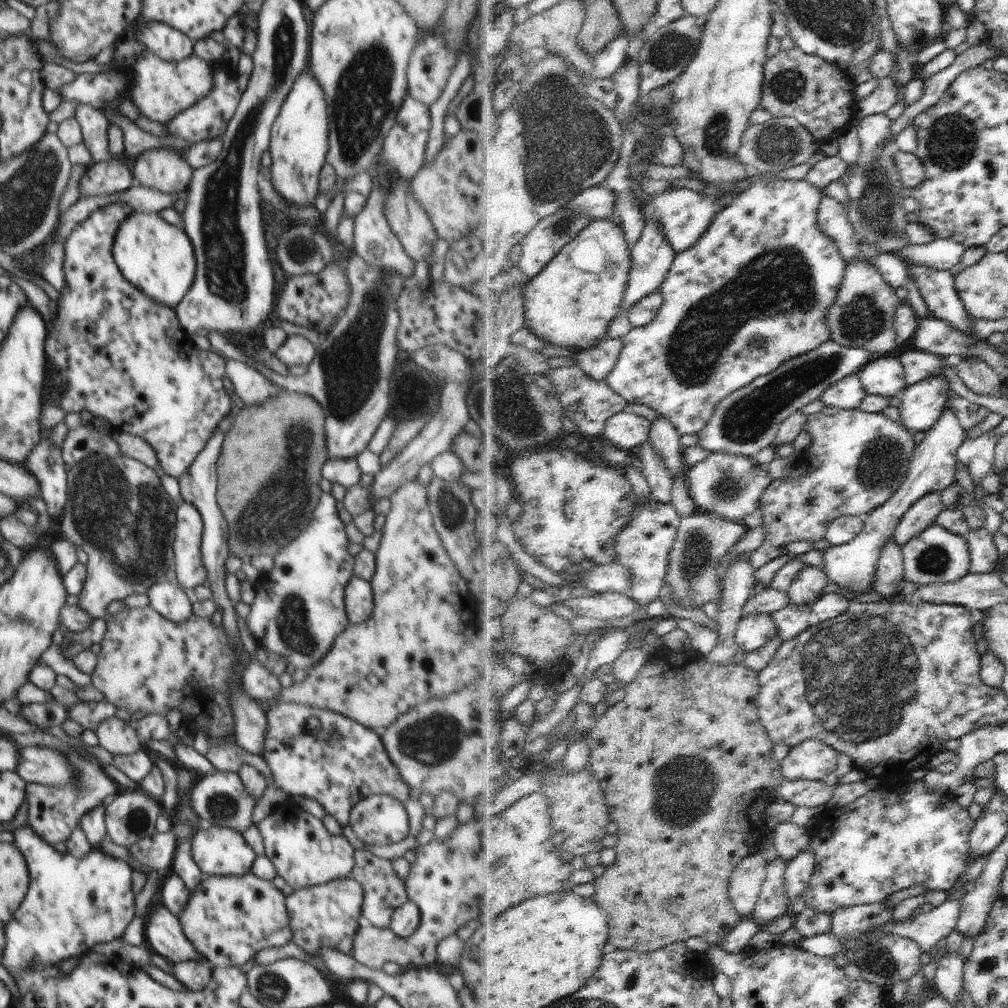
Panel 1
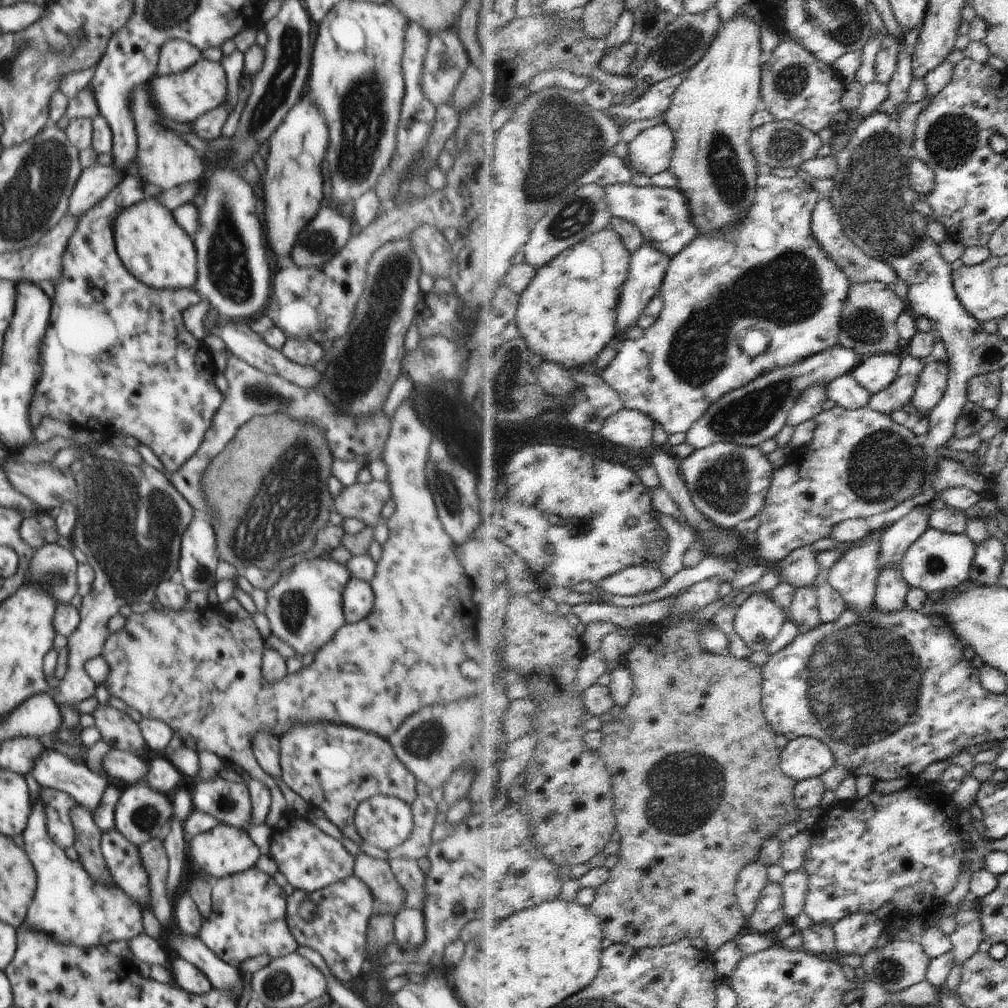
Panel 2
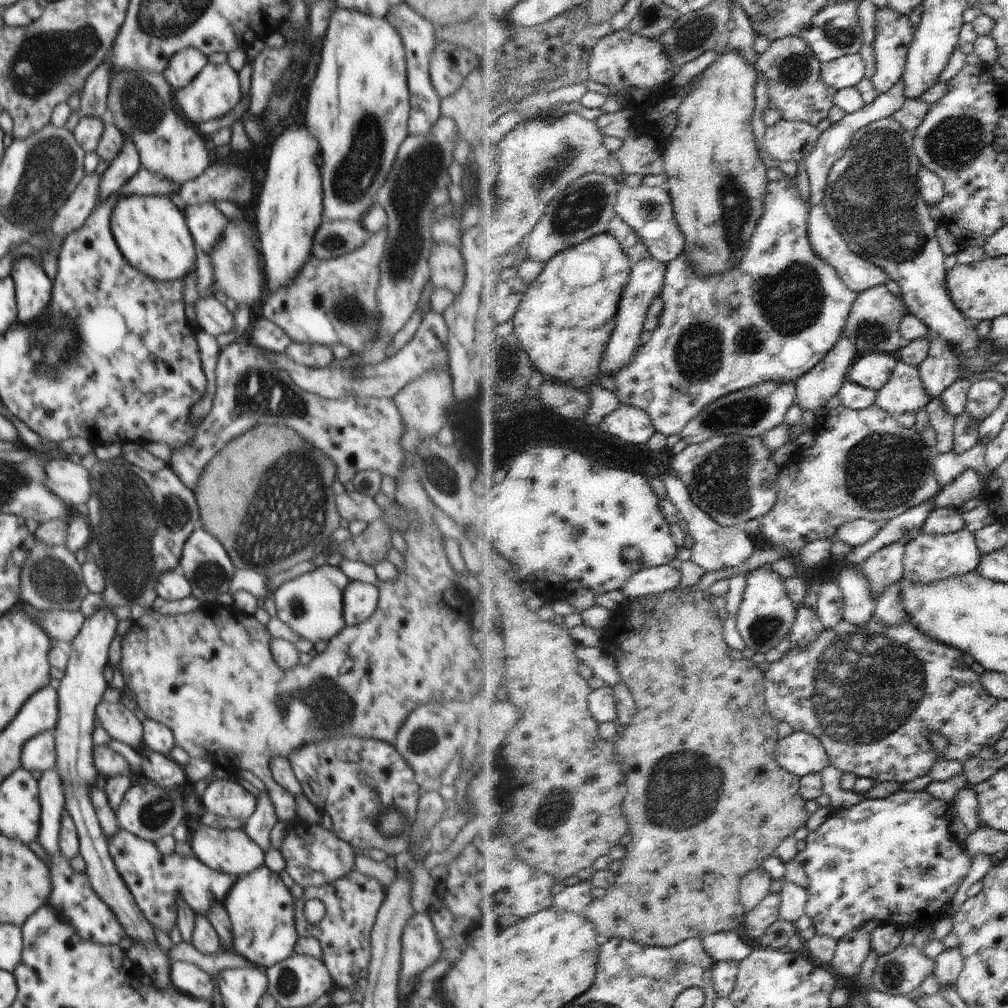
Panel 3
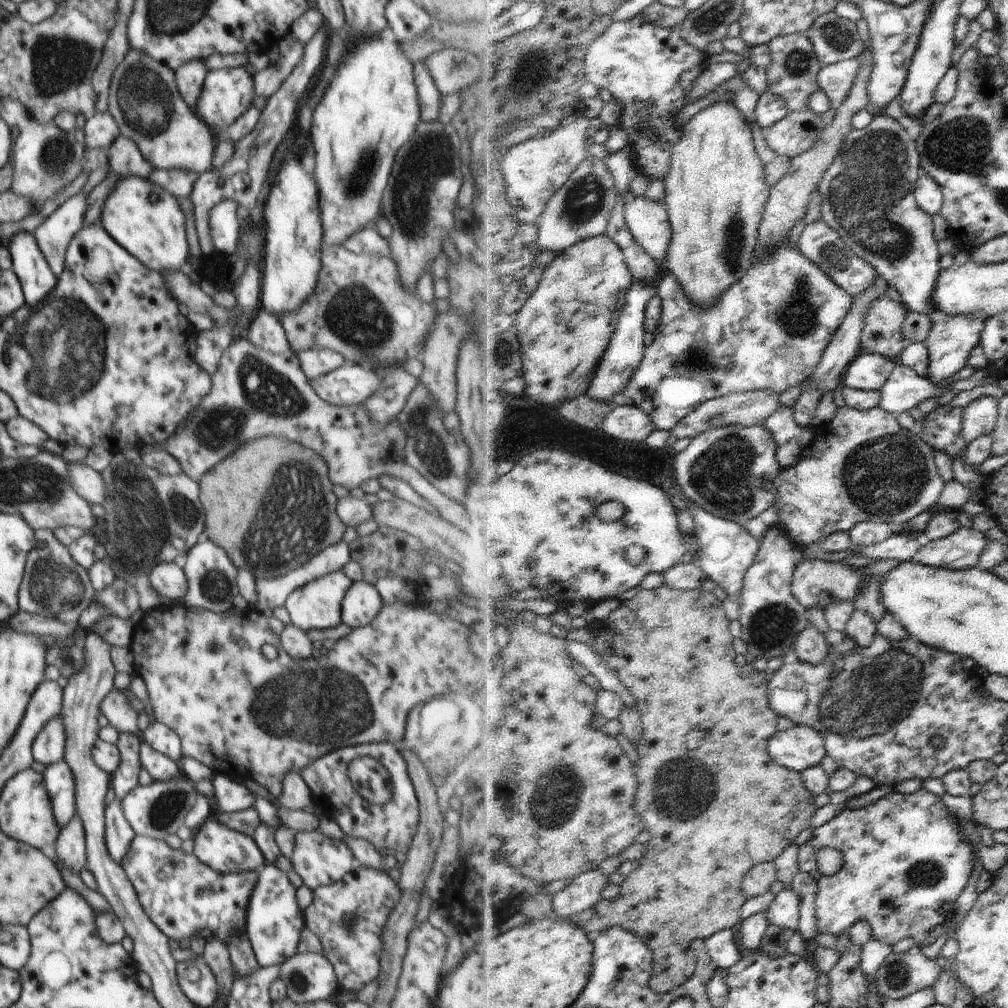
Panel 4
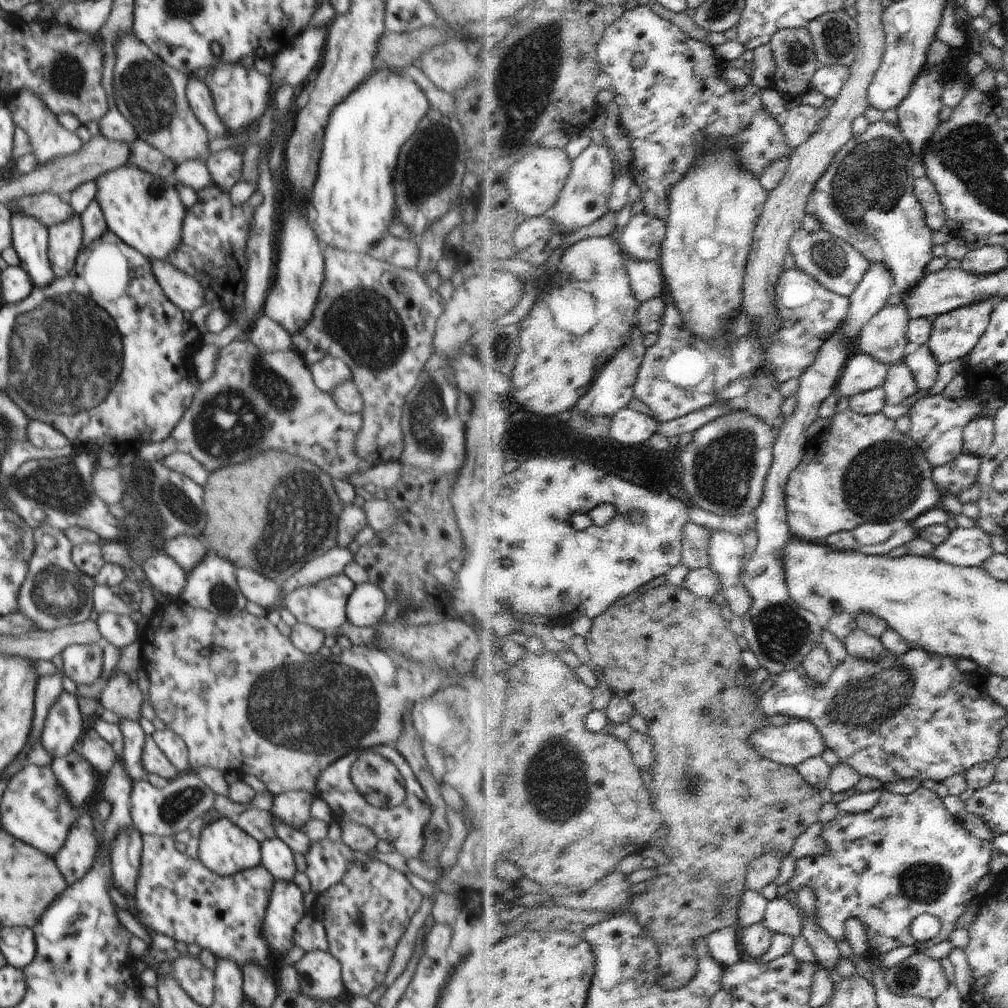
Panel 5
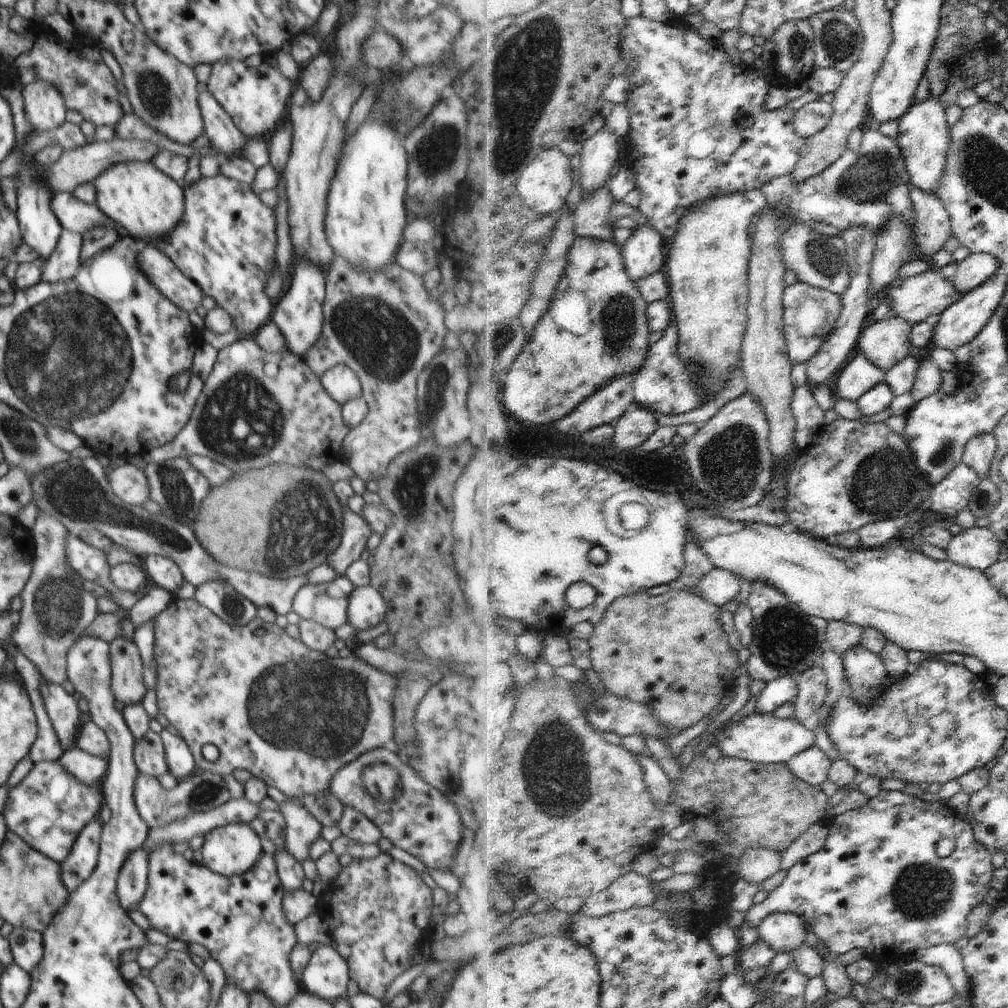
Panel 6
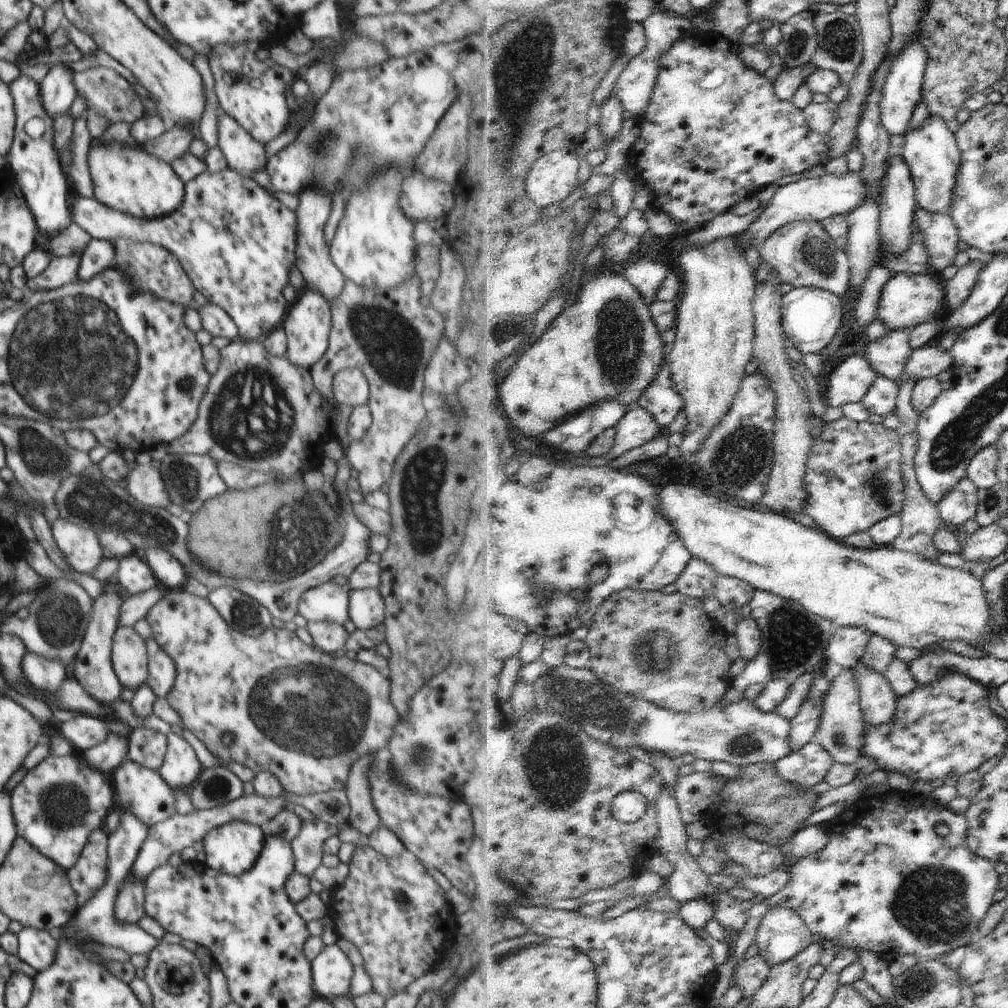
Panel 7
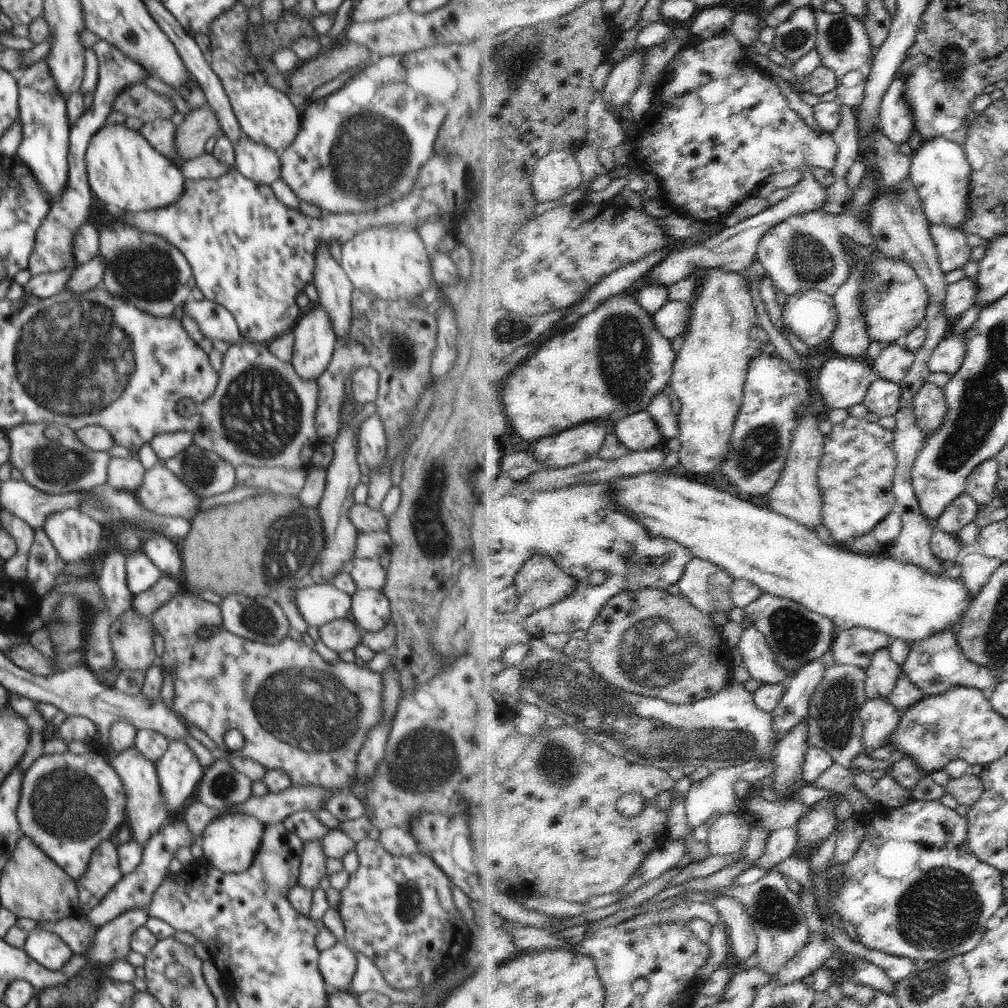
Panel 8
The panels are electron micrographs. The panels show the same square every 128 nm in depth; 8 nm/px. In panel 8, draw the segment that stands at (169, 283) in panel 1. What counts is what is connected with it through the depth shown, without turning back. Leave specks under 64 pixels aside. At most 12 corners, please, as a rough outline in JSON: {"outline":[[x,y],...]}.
{"outline":[[128,125],[90,139],[97,203],[137,213],[172,204],[180,165]]}

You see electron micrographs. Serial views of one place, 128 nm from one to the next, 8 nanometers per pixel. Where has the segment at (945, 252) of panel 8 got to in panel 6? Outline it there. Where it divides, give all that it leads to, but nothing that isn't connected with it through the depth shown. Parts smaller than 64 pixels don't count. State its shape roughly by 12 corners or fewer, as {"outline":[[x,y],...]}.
{"outline":[[911,192],[915,232],[931,261],[953,236],[948,211],[936,195]]}

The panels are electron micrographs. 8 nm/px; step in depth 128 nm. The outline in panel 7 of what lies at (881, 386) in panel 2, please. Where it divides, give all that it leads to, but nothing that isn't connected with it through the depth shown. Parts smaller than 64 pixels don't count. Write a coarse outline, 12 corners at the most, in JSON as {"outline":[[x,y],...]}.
{"outline":[[865,355],[829,378],[828,406],[863,402],[880,376]]}

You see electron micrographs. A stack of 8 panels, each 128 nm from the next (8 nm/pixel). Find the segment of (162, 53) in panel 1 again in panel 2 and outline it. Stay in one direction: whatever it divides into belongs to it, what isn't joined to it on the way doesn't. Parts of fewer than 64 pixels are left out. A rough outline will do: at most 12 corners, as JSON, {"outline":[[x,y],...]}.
{"outline":[[188,41],[161,48],[157,76],[176,75],[203,58]]}

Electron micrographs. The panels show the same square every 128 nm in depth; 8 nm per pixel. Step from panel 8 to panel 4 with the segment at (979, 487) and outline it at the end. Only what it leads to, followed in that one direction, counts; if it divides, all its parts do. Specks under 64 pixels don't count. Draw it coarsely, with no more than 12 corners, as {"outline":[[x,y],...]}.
{"outline":[[981,396],[964,408],[967,443],[993,432],[999,401]]}

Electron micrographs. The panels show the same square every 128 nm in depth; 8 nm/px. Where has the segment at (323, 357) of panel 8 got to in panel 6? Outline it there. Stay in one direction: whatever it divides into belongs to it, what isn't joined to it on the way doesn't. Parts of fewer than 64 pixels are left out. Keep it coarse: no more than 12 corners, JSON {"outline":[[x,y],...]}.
{"outline":[[294,260],[271,320],[304,358],[320,338],[325,276]]}

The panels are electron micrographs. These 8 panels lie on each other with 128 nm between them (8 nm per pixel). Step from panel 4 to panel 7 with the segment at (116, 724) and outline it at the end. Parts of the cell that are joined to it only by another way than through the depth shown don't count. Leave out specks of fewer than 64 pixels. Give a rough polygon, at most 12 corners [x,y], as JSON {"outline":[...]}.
{"outline":[[134,627],[113,634],[113,669],[136,692],[147,680],[146,640]]}

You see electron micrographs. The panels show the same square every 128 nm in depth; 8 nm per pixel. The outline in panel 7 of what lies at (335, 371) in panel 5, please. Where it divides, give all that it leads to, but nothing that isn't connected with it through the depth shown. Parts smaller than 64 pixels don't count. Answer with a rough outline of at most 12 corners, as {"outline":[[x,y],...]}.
{"outline":[[359,368],[341,370],[333,380],[336,407],[364,406],[369,382]]}

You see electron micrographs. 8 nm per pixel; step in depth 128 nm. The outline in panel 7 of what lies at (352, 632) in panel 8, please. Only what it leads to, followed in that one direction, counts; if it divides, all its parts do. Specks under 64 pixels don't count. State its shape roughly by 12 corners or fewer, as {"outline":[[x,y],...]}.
{"outline":[[310,621],[314,648],[331,655],[344,648],[343,624]]}

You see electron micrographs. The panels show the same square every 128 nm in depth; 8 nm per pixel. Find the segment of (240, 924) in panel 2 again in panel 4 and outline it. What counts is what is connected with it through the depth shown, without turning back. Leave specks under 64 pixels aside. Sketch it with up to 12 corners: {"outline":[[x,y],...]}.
{"outline":[[267,863],[246,908],[258,966],[297,954],[305,916],[285,872]]}

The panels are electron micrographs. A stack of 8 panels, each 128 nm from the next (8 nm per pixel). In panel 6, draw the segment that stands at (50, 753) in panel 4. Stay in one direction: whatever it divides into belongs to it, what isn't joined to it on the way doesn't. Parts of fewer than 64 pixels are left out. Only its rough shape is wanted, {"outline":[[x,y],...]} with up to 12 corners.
{"outline":[[42,681],[39,691],[60,744],[74,746],[78,700],[69,686]]}

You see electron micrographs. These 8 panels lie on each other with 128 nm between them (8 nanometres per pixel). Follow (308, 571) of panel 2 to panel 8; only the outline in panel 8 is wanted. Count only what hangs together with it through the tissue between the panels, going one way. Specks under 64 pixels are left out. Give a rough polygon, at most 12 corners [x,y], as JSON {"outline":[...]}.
{"outline":[[331,581],[295,590],[305,622],[319,629],[348,616],[350,589]]}

